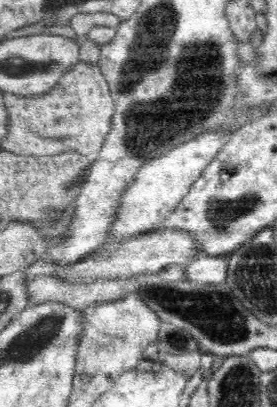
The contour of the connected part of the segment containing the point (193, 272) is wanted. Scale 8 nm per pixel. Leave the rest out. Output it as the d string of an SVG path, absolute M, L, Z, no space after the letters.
M230 255L199 256L185 266L185 278L200 285L216 285L227 283Z

